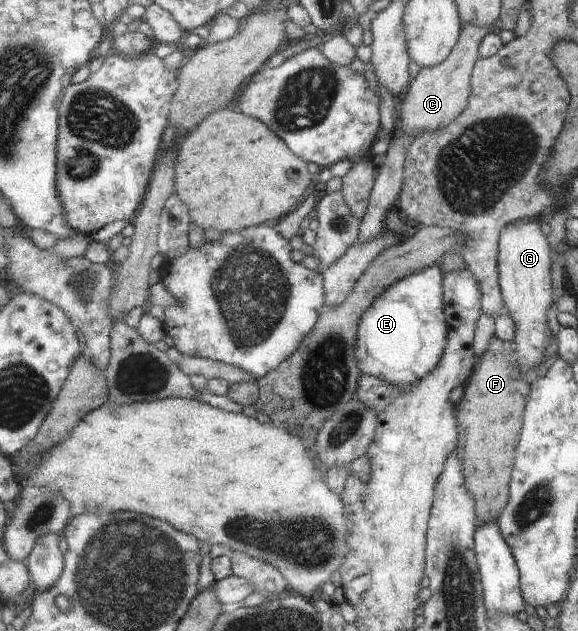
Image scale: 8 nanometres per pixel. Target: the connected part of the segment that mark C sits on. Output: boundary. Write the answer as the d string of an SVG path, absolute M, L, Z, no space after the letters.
M470 24L462 29L456 49L441 65L419 71L402 98L398 129L415 139L423 132L446 128L464 112L472 94L472 73L480 58L481 42L491 31L492 28Z

